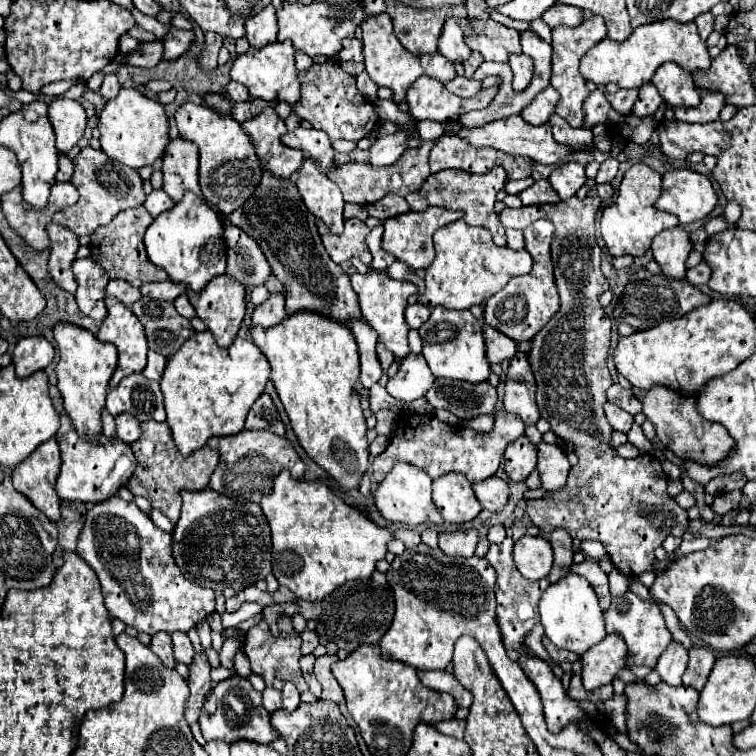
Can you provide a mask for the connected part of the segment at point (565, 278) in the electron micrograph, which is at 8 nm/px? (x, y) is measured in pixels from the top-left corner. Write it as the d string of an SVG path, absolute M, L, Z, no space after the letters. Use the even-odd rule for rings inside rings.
M577 195L569 197L567 201L551 203L551 205L533 205L521 209L505 207L499 215L501 223L511 229L525 229L537 219L549 219L555 225L555 235L551 243L551 257L555 265L555 283L559 289L561 309L551 317L551 321L533 337L529 343L529 365L533 369L537 381L537 405L541 417L549 421L551 431L561 437L563 441L575 443L575 453L579 463L571 467L567 485L559 491L547 493L545 499L527 501L527 515L535 527L549 533L555 527L563 527L571 537L585 541L597 539L605 545L613 565L625 575L641 575L645 571L655 571L655 549L661 547L665 537L675 535L681 537L687 531L687 511L677 505L677 501L667 493L667 475L661 469L661 463L655 455L640 454L633 459L619 457L615 447L609 443L613 427L609 425L603 405L607 403L607 389L611 387L613 379L607 369L607 351L609 351L609 337L611 337L611 321L605 315L603 307L599 305L599 295L609 289L607 279L601 273L601 247L597 245L595 237L595 215L601 207L599 197L585 197L579 199Z

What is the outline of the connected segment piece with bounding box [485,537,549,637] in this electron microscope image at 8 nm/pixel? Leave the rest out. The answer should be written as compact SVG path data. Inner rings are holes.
M507 537L503 543L491 545L489 553L485 555L485 559L497 571L497 585L495 585L495 593L497 593L497 621L499 621L503 637L527 637L527 633L539 623L537 601L539 601L541 593L549 587L549 581L547 579L541 579L541 581L525 579L513 565L511 549L513 549L513 539Z

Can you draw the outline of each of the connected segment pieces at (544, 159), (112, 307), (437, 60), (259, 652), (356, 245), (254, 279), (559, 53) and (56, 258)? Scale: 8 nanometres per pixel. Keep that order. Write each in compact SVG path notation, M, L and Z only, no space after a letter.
M511 115L507 119L499 119L499 121L493 121L493 123L487 123L487 125L481 125L481 127L473 127L473 129L465 129L457 121L447 121L443 135L461 137L463 141L469 141L469 145L473 145L477 149L493 147L493 149L499 149L499 151L509 153L509 155L523 155L523 157L529 157L529 159L533 159L535 163L541 163L541 165L555 165L565 155L573 153L569 147L557 145L557 141L551 135L549 123L535 127L535 125L527 123L521 115Z
M105 297L105 303L109 313L97 331L97 339L113 343L119 351L119 363L109 381L109 389L113 389L123 377L141 373L145 369L147 341L143 325L129 307L125 307L115 297Z
M379 13L377 17L369 17L369 21L361 23L361 31L363 31L363 57L365 57L365 71L367 75L379 85L379 87L389 87L393 91L393 101L401 103L405 99L407 89L415 83L417 77L421 75L429 75L439 79L441 83L451 81L457 73L453 63L439 55L413 55L409 53L399 39L393 33L393 25L391 25L391 17L387 13Z
M281 617L277 627L279 627L277 635L273 635L271 629L265 623L257 623L255 627L251 627L249 633L247 633L247 641L245 641L243 651L245 651L245 655L249 653L247 657L251 661L251 671L257 673L259 677L263 677L267 687L275 687L275 689L281 691L285 681L293 681L295 687L303 693L303 691L307 691L307 683L305 683L301 669L299 669L301 635L291 627L291 621L287 617Z
M317 219L317 229L321 235L321 241L325 243L325 249L329 257L335 263L349 261L351 257L359 257L365 265L371 265L371 253L365 245L365 237L369 235L369 227L359 221L359 219L347 219L345 221L345 231L341 235L329 233L325 223Z
M225 225L223 237L227 243L227 275L245 285L247 291L251 291L255 285L263 285L271 275L271 267L259 245L233 225Z
M593 15L585 19L577 27L557 27L553 29L553 75L551 75L551 87L559 91L561 101L557 105L557 113L573 127L583 125L583 101L589 95L587 89L587 79L579 73L579 61L581 57L595 47L601 39L607 37L605 21L601 15Z
M49 223L47 231L49 231L49 239L51 239L49 273L61 289L75 293L77 279L73 277L71 265L75 261L77 249L79 249L79 237L73 235L73 231L69 231L57 223Z

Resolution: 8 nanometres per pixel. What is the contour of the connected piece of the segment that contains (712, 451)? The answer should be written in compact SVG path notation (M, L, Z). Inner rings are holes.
M653 385L649 393L637 393L637 389L631 391L643 403L643 415L655 425L661 443L667 449L671 449L677 457L691 457L701 463L713 465L725 459L727 453L731 451L733 447L731 435L719 423L707 421L699 415L699 411L695 409L695 397L681 397L679 393L673 393L673 389L665 389L665 385Z

